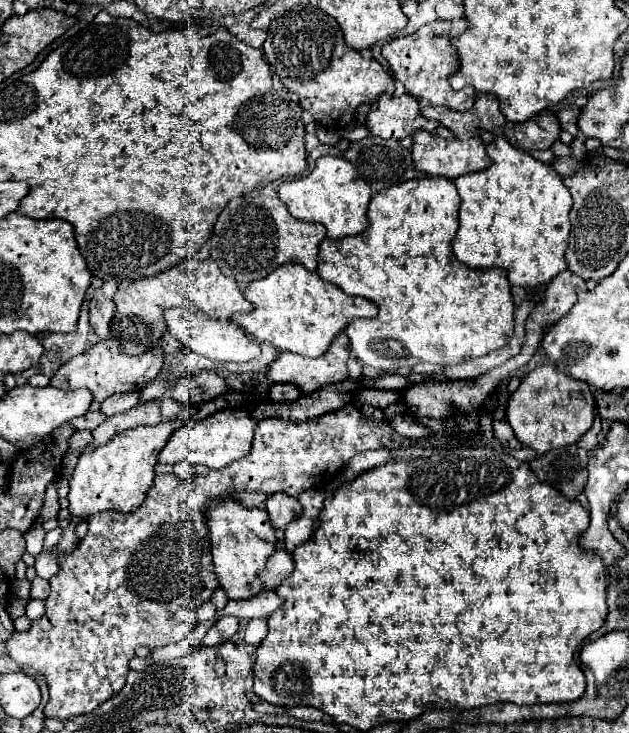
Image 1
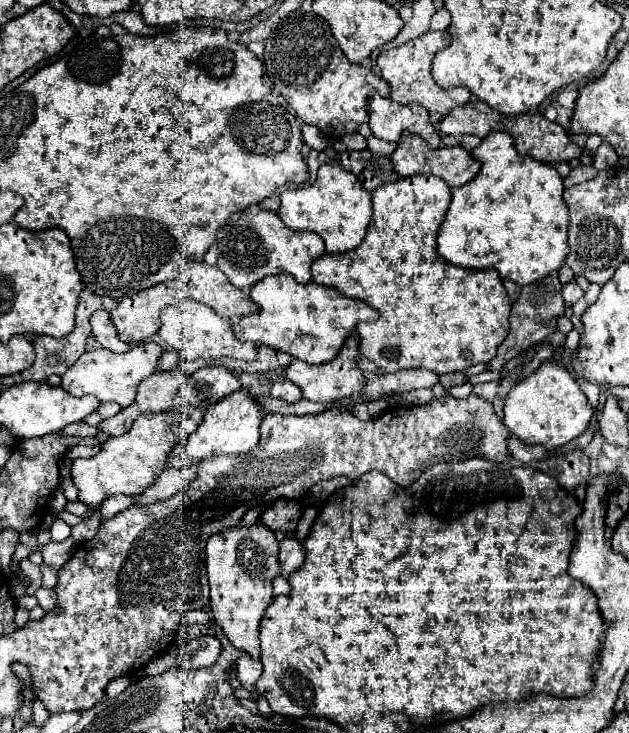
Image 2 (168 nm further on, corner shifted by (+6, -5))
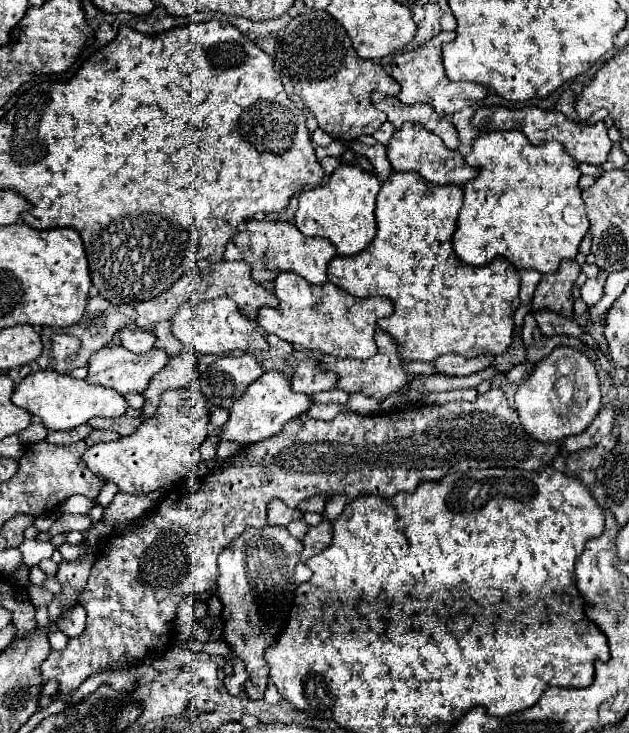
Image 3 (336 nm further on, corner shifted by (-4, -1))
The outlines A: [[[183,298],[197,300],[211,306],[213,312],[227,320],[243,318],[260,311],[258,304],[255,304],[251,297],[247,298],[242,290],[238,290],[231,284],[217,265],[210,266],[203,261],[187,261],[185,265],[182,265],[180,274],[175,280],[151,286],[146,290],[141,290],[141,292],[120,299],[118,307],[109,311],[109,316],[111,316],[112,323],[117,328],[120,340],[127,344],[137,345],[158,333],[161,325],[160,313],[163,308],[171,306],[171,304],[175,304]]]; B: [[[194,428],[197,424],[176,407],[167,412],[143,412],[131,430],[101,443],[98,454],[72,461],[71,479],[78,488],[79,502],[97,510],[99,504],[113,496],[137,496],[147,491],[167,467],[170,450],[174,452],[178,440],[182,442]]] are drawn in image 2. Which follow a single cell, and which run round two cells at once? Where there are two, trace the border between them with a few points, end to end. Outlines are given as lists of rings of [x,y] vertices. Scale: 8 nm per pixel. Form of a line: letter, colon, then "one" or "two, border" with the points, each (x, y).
A: one
B: one

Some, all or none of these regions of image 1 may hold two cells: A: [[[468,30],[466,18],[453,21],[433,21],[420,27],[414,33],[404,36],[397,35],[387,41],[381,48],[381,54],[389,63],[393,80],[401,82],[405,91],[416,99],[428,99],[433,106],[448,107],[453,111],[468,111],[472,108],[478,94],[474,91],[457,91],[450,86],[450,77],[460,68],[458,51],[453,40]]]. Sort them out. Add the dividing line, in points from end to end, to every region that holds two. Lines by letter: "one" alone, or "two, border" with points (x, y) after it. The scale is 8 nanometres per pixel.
A: one

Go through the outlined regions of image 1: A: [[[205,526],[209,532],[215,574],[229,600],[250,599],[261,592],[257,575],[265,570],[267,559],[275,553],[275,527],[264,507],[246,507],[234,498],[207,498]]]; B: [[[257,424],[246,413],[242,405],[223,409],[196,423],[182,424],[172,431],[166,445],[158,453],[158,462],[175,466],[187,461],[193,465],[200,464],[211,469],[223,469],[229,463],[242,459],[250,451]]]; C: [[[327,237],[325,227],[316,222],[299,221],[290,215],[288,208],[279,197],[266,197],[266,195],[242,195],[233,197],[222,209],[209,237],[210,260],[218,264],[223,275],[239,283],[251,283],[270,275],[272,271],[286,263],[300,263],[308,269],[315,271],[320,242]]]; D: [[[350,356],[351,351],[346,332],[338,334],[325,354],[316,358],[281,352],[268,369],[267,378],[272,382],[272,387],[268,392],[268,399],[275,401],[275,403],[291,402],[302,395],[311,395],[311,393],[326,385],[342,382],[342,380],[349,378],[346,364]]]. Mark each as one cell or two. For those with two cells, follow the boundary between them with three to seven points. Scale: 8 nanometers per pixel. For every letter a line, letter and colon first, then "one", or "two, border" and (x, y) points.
A: one
B: one
C: one
D: two, border (272, 384), (274, 382), (290, 382), (303, 394)

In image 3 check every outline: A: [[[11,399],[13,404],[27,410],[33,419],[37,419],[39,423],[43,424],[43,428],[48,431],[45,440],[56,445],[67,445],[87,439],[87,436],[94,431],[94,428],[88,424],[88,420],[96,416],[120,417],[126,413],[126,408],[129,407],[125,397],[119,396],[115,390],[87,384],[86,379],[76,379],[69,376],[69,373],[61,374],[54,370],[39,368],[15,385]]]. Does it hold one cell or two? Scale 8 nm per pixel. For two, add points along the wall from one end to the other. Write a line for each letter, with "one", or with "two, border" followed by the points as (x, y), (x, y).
A: two, border (87, 423), (81, 423), (70, 429), (48, 431)

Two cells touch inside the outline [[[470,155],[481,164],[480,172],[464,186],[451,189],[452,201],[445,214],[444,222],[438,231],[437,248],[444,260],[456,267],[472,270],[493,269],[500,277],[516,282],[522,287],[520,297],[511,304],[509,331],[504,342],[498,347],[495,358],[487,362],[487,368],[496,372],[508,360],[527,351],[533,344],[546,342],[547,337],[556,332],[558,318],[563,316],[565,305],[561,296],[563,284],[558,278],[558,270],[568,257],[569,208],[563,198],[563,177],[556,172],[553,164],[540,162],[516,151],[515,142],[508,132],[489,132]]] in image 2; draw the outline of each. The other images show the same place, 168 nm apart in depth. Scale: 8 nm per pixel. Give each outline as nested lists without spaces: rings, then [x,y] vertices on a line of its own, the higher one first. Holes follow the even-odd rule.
[[[495,130],[489,132],[486,137],[481,139],[482,142],[476,146],[470,155],[478,160],[481,164],[480,172],[476,174],[476,177],[464,186],[459,186],[459,188],[451,189],[452,201],[448,207],[448,213],[445,214],[444,222],[438,231],[437,237],[437,248],[439,254],[444,257],[444,260],[450,262],[456,267],[462,267],[472,270],[485,270],[493,269],[498,271],[500,277],[503,279],[509,279],[516,282],[516,285],[524,287],[524,285],[532,284],[549,276],[551,272],[557,272],[566,263],[566,257],[568,257],[569,247],[568,247],[568,229],[570,224],[569,208],[565,203],[563,198],[564,185],[563,177],[556,172],[553,164],[547,164],[546,162],[540,162],[538,160],[532,159],[529,156],[522,156],[516,151],[515,142],[508,132],[503,132],[502,130]]]
[[[558,271],[551,272],[549,276],[538,280],[532,284],[522,287],[520,297],[514,304],[511,304],[509,316],[509,331],[504,342],[498,347],[495,358],[487,362],[487,368],[496,372],[502,370],[502,367],[508,360],[512,360],[527,351],[533,344],[538,346],[546,342],[547,337],[556,332],[558,318],[563,316],[565,305],[564,298],[561,296],[563,284],[558,278]]]

